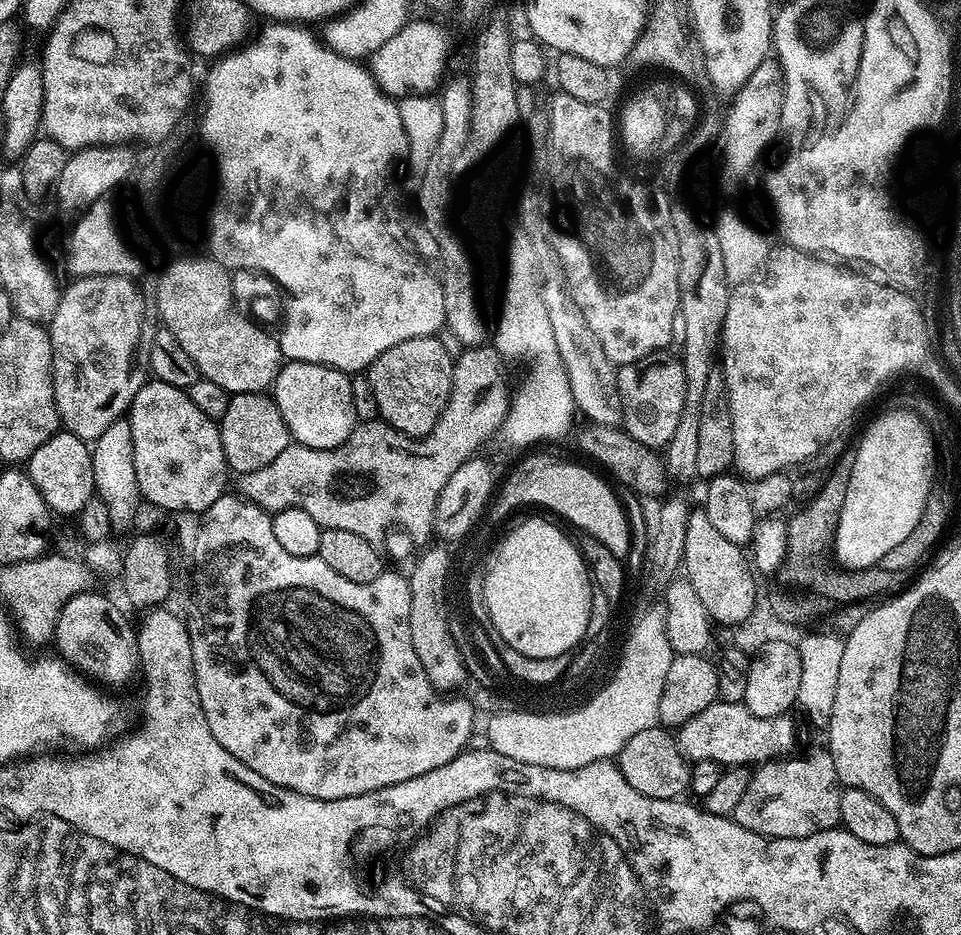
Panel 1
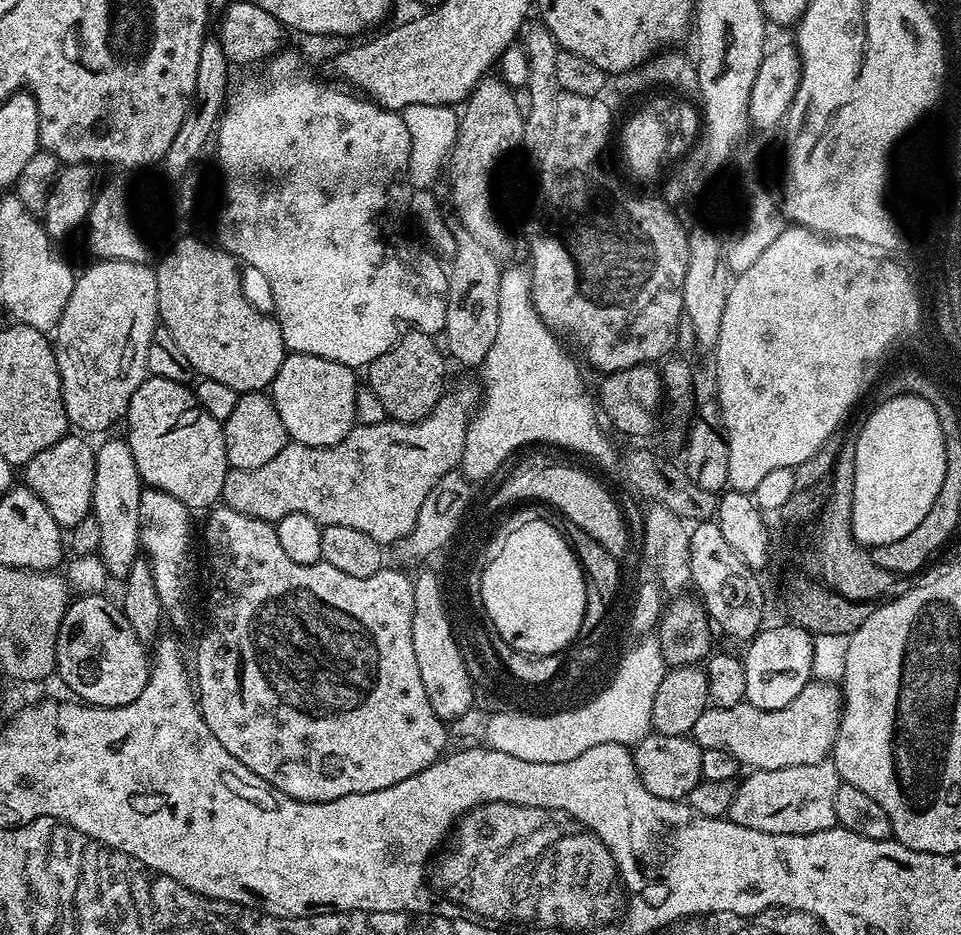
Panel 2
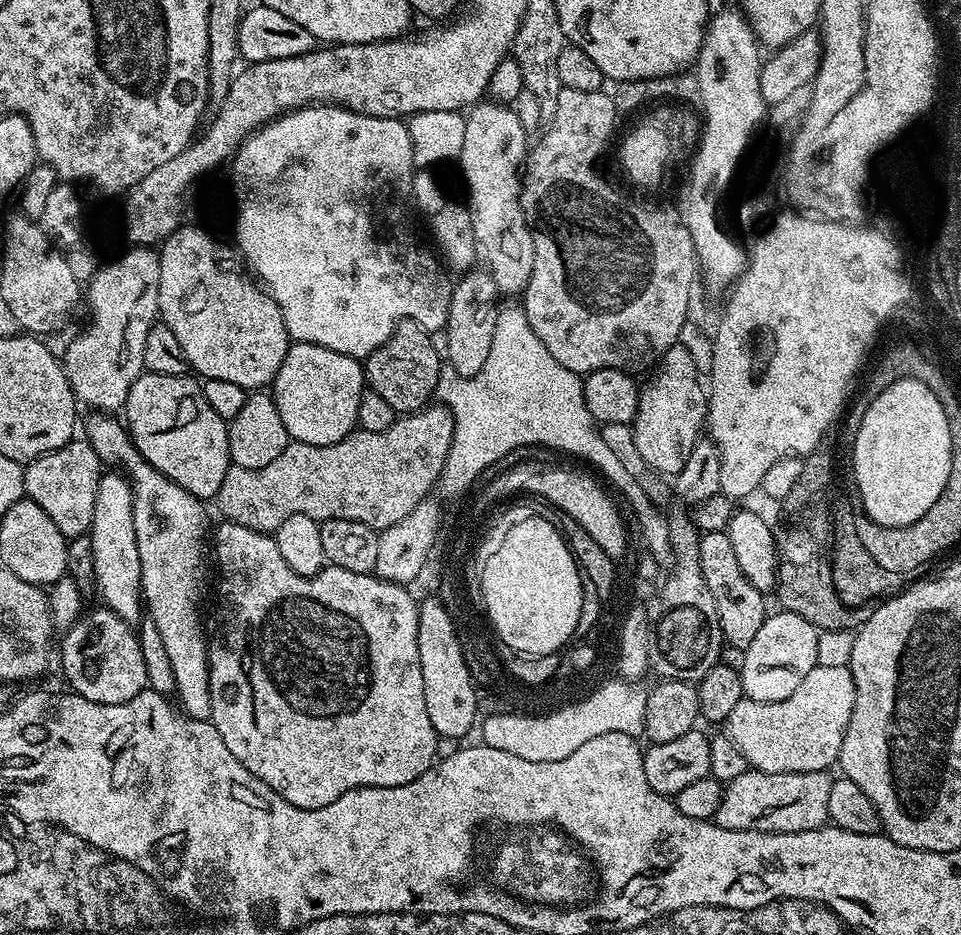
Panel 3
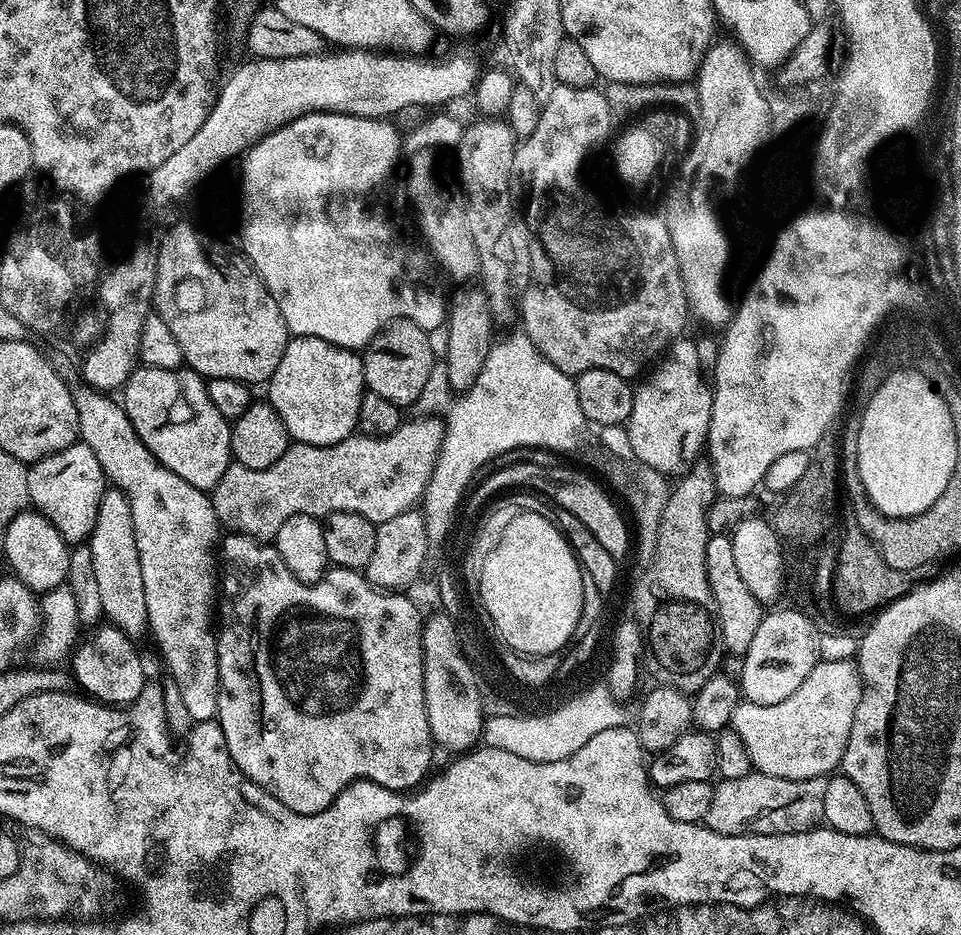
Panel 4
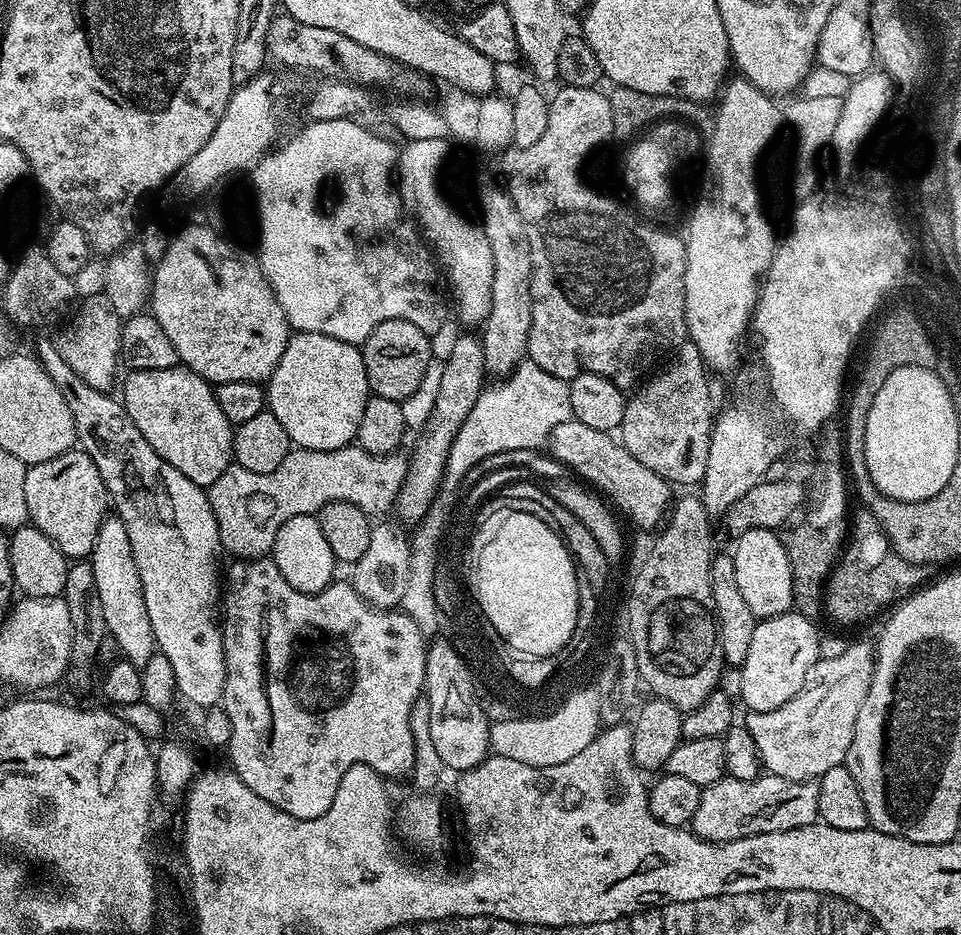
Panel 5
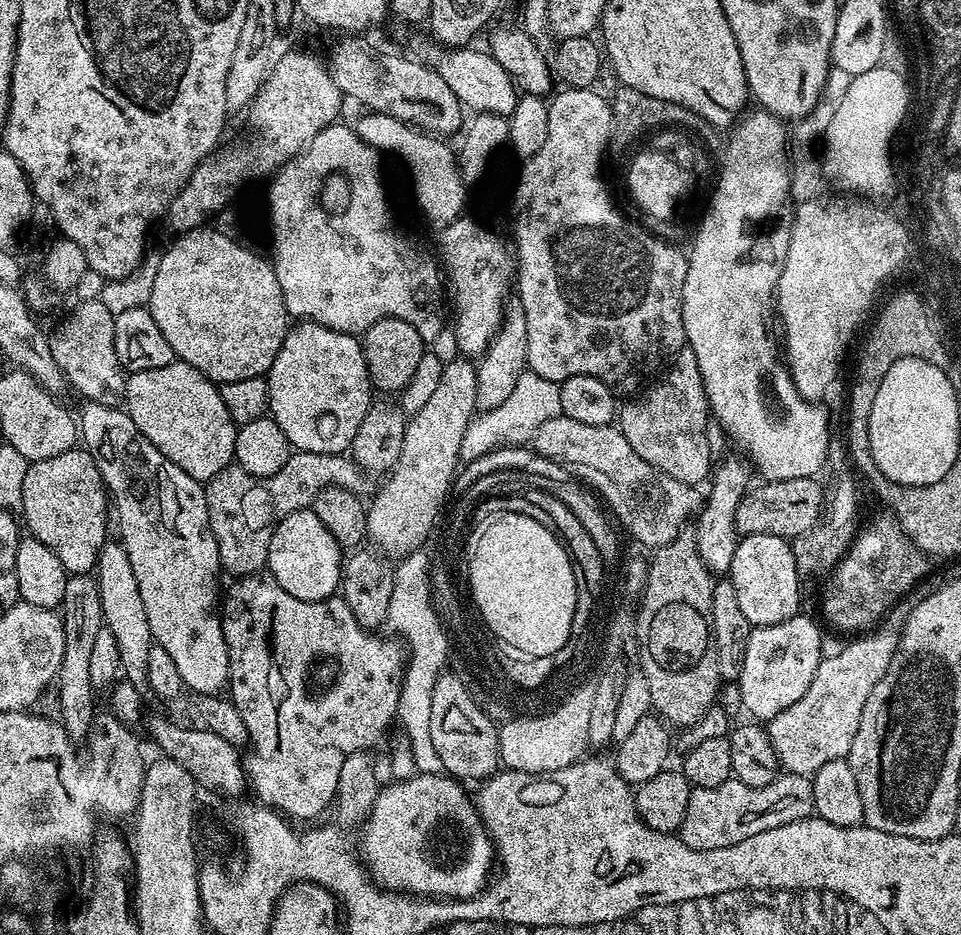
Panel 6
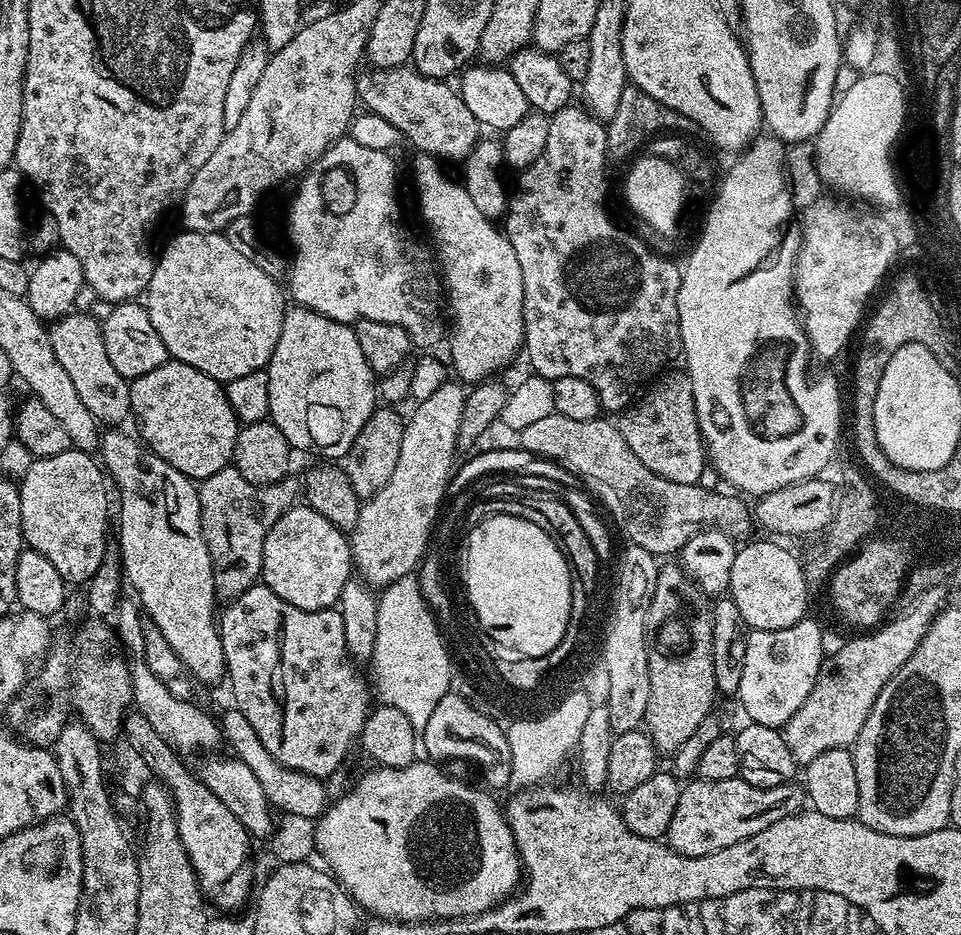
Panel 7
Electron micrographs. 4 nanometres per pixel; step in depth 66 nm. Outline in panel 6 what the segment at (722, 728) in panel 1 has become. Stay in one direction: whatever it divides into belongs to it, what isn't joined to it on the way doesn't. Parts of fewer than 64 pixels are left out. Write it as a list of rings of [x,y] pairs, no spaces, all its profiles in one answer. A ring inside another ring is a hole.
[[[880,631],[861,635],[853,639],[856,640],[853,644],[845,643],[842,654],[834,658],[821,659],[814,682],[810,682],[810,690],[806,690],[794,706],[786,706],[782,714],[767,721],[768,737],[785,773],[812,777],[822,766],[826,766],[826,762],[847,757],[850,746],[854,746],[854,734],[858,734],[862,706],[866,706],[870,690],[878,686],[896,653],[897,637]]]

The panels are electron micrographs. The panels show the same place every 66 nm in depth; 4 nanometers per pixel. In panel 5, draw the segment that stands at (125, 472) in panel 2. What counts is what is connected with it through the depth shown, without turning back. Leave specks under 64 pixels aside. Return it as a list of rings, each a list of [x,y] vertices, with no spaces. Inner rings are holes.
[[[109,515],[102,522],[90,563],[94,570],[94,586],[98,586],[98,599],[102,602],[102,618],[106,618],[111,643],[113,640],[120,647],[123,659],[143,669],[158,649],[154,626],[150,626],[150,613],[146,610],[146,598],[142,598],[142,578],[138,578],[134,550],[130,550],[130,534],[126,534],[126,526],[118,515]]]

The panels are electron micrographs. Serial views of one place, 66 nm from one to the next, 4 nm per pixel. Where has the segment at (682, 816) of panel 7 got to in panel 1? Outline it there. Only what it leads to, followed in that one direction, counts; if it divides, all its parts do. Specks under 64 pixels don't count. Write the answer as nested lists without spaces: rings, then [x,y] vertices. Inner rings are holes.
[[[827,750],[795,756],[767,761],[749,775],[746,794],[742,794],[731,815],[738,826],[766,837],[806,838],[840,824],[842,785],[834,770],[834,758]]]

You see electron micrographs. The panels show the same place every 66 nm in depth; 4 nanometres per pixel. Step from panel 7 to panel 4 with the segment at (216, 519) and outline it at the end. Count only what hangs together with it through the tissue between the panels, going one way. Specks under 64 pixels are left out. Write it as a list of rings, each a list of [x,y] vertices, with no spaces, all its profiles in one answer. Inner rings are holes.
[[[432,414],[416,419],[420,420],[401,423],[389,436],[353,434],[342,442],[327,446],[289,443],[282,458],[278,458],[274,466],[266,466],[266,470],[250,470],[235,462],[229,464],[226,474],[222,474],[222,478],[218,478],[218,482],[210,489],[217,520],[233,533],[268,542],[276,537],[282,522],[295,516],[323,518],[331,512],[357,512],[371,524],[377,525],[386,522],[386,518],[394,518],[409,511],[413,505],[408,501],[408,486],[420,486],[423,492],[426,490],[436,465],[436,455],[440,453],[444,441],[443,419]]]

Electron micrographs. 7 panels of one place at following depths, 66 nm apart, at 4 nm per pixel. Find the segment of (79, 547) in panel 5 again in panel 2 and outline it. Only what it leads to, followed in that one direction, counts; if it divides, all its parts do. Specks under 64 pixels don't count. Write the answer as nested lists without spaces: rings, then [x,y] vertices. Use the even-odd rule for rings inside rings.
[[[80,434],[66,435],[54,442],[54,446],[46,446],[42,454],[34,454],[34,458],[30,458],[30,462],[22,468],[23,483],[31,492],[38,494],[38,498],[42,498],[54,522],[58,522],[64,530],[78,526],[78,522],[82,522],[82,518],[90,515],[92,510],[96,448],[83,439],[87,440]]]

